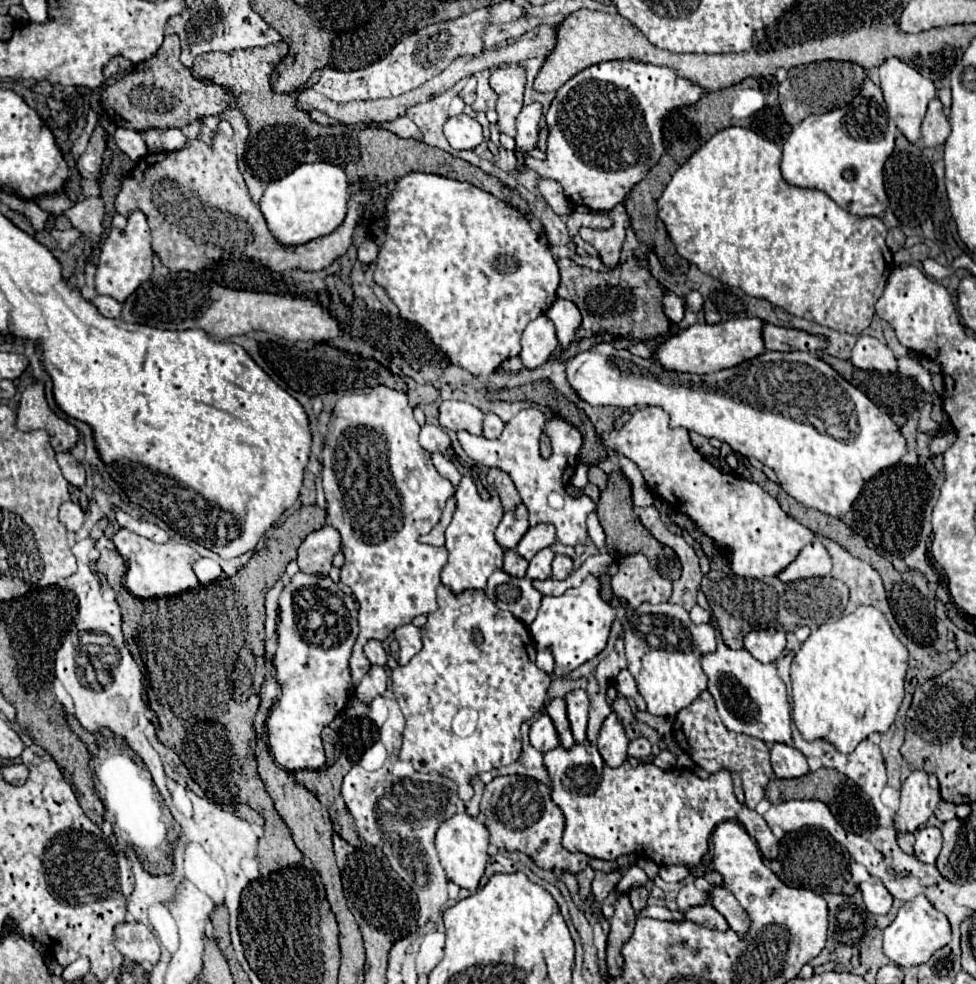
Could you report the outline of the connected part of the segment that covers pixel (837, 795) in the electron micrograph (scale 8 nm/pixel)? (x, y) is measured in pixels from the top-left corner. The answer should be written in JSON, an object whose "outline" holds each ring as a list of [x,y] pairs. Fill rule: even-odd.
{"outline":[[[819,769],[815,773],[807,773],[803,777],[797,779],[771,779],[767,789],[765,789],[765,797],[771,803],[779,803],[779,801],[791,801],[791,799],[821,799],[825,805],[829,805],[829,809],[833,811],[833,815],[837,817],[837,821],[851,833],[867,833],[873,831],[877,825],[877,815],[875,809],[871,805],[871,801],[865,797],[865,793],[853,783],[849,781],[845,775],[841,775],[835,769]]]}

